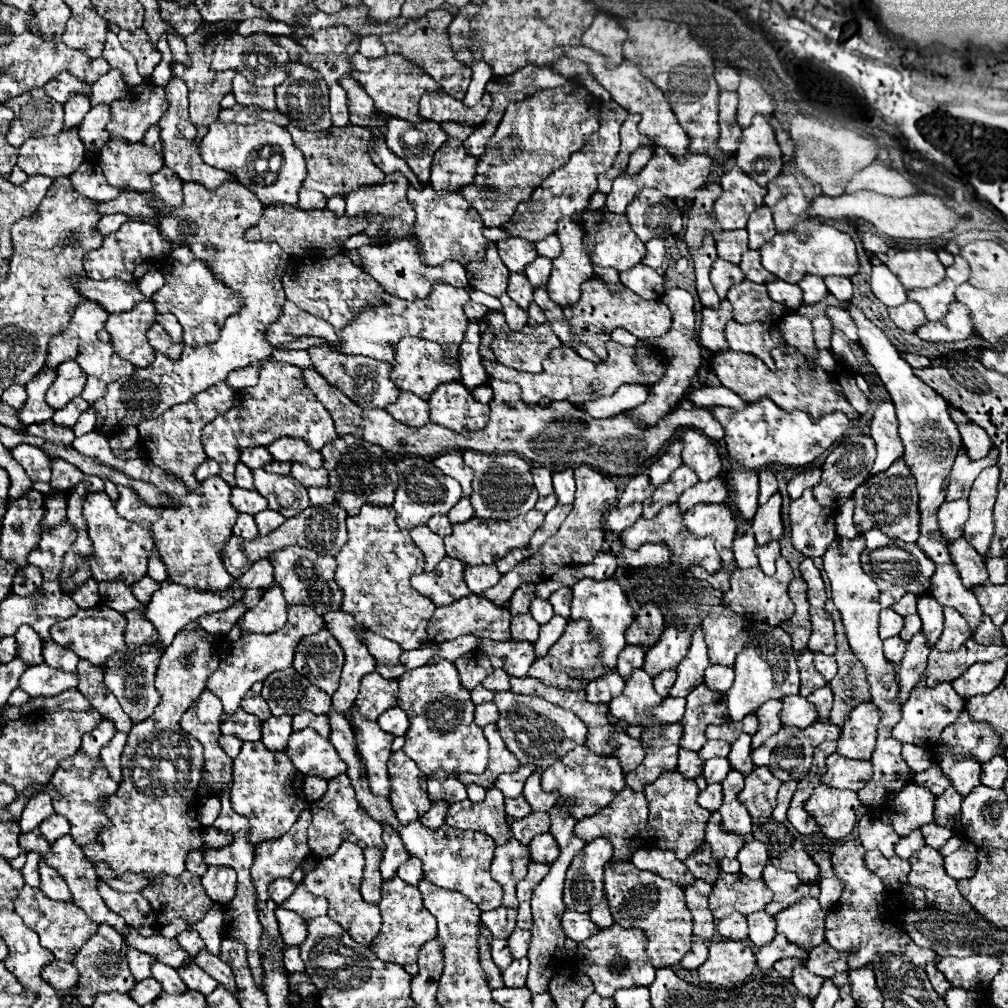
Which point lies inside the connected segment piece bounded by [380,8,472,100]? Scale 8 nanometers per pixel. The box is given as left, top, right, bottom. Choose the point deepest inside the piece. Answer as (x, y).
(425, 42)

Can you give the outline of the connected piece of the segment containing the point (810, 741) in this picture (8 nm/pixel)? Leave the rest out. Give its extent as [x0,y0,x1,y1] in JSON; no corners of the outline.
[752,722,840,782]

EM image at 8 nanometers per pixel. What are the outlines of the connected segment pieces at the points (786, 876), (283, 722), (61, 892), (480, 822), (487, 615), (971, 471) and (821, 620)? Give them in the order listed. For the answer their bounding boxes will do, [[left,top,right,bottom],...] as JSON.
[[764,864,810,916],[262,716,292,750],[40,862,72,902],[446,788,512,844],[428,594,512,644],[946,450,996,500],[808,608,836,654]]

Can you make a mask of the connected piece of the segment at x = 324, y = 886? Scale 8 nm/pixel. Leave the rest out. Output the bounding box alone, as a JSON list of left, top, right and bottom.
[304,842,382,946]

